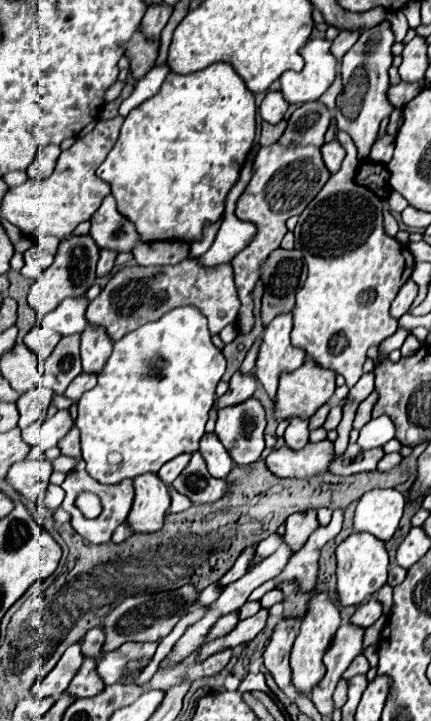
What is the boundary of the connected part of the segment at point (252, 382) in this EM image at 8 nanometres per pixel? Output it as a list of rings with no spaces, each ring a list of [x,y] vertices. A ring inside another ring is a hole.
[[[235,372],[233,378],[231,378],[231,386],[229,390],[217,400],[217,408],[225,408],[225,406],[231,406],[231,404],[239,404],[243,400],[247,400],[249,396],[253,396],[253,392],[257,390],[257,378],[255,378],[255,372],[249,372],[249,374],[241,374],[241,372]]]

